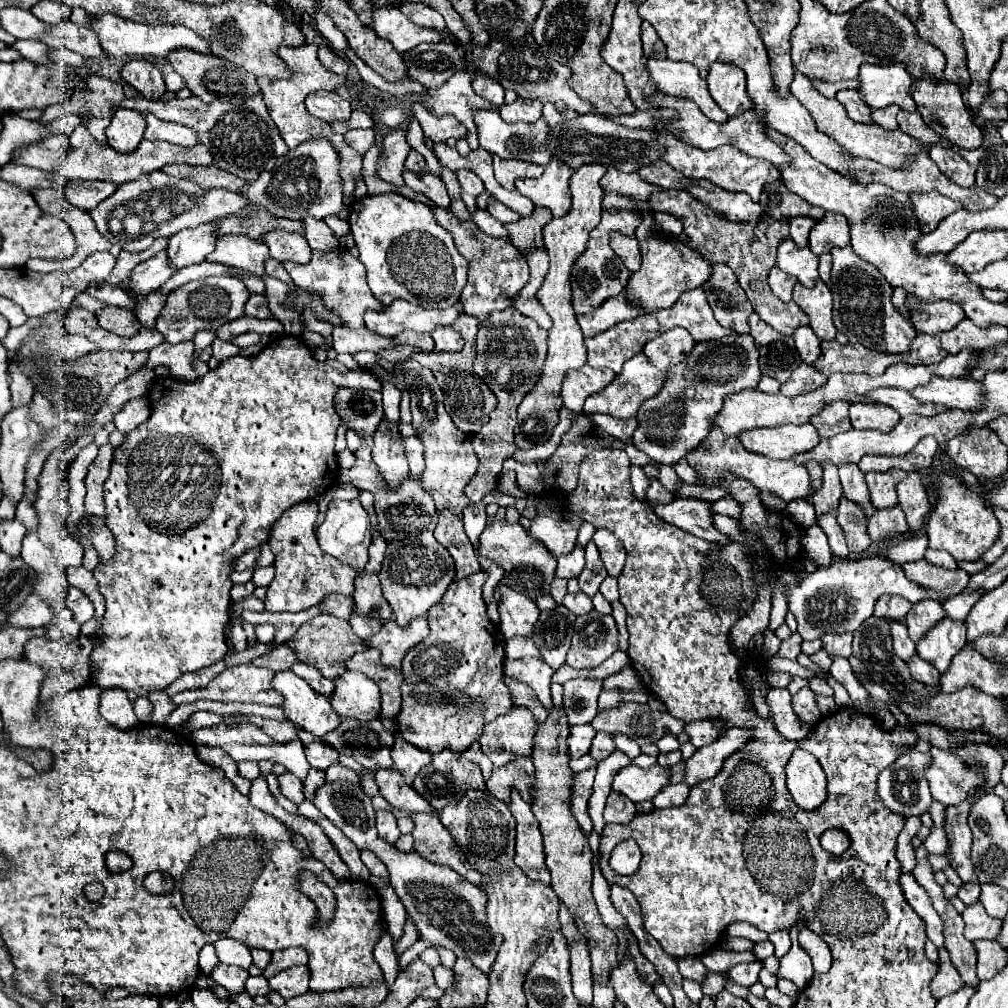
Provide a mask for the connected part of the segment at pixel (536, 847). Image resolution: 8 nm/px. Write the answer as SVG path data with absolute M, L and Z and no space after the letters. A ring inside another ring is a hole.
M518 791L512 793L510 811L514 813L518 827L516 827L516 857L514 863L524 871L524 875L532 881L540 881L550 885L550 873L544 863L542 851L542 837L538 819L534 817L530 803L526 803Z

